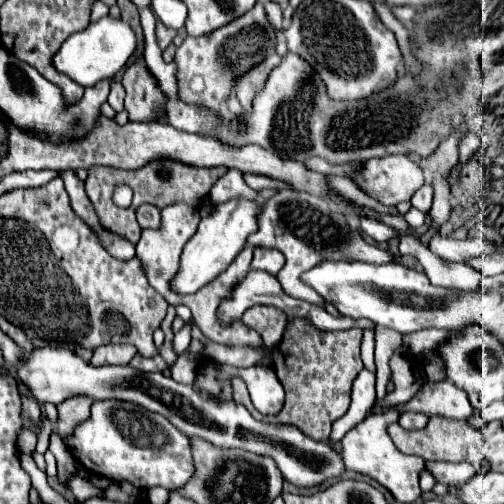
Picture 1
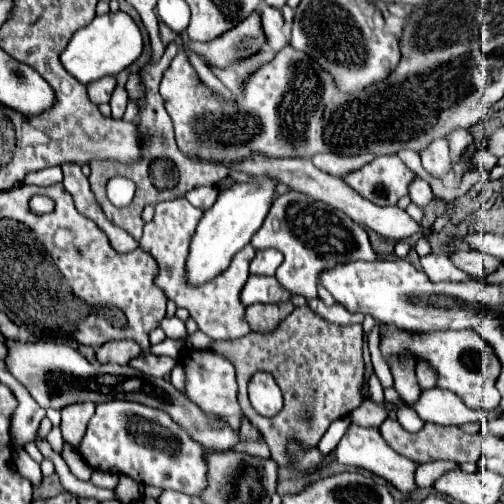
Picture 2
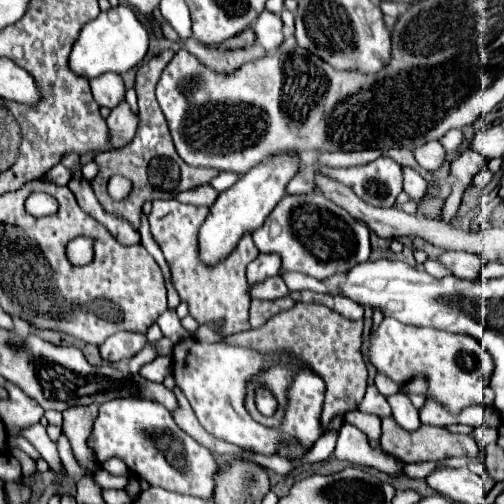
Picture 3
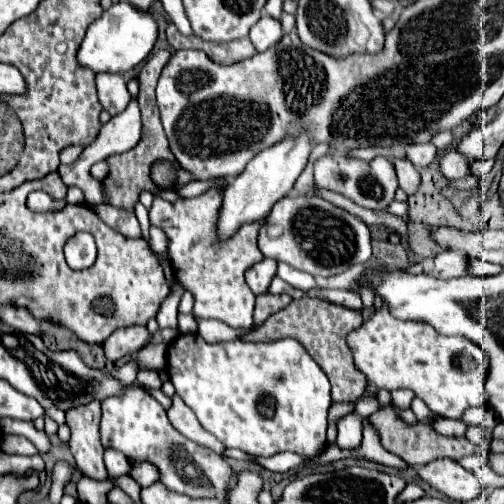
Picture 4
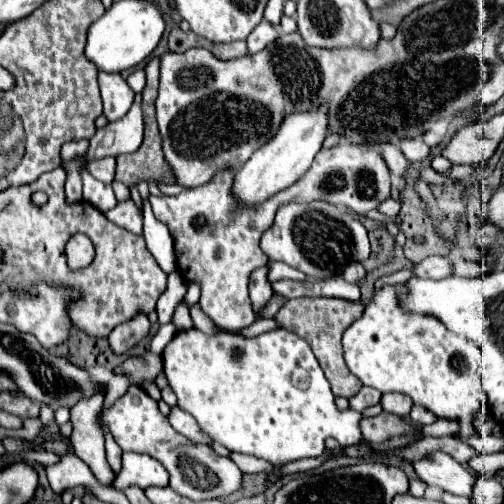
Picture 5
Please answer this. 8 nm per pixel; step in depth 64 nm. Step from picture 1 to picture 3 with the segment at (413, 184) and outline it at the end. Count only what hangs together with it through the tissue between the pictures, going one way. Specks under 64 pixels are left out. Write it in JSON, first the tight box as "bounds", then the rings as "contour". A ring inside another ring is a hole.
{"bounds":[320,156,402,208],"contour":[[[380,156],[364,166],[338,170],[320,166],[320,170],[338,182],[344,182],[344,186],[352,188],[364,202],[380,208],[394,206],[396,196],[402,192],[402,166],[390,156]]]}

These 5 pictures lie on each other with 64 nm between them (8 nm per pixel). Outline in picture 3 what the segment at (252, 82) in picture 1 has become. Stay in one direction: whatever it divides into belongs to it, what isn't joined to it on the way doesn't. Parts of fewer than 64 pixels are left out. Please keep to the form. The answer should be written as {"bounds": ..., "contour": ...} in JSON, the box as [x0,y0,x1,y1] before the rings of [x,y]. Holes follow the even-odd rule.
{"bounds":[182,38,268,74],"contour":[[[188,38],[184,44],[182,44],[188,52],[192,52],[204,66],[208,66],[212,72],[216,74],[234,74],[240,66],[252,62],[252,60],[258,60],[262,58],[264,54],[268,54],[262,46],[254,44],[254,46],[248,46],[244,50],[232,50],[232,52],[216,52],[216,50],[210,50],[206,48],[204,44],[200,44],[198,40],[194,38]]]}

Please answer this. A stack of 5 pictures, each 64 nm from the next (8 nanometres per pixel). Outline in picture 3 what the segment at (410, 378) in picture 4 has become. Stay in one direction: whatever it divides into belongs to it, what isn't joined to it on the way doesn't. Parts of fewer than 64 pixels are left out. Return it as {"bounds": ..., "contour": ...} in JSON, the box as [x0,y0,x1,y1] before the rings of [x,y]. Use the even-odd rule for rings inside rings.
{"bounds":[368,318,494,412],"contour":[[[384,318],[376,336],[370,338],[368,356],[374,368],[390,376],[396,384],[424,376],[430,386],[428,396],[434,396],[452,412],[460,412],[462,408],[476,404],[486,408],[494,406],[494,392],[490,390],[494,360],[474,336],[452,334],[436,328],[412,328],[398,320]]]}

